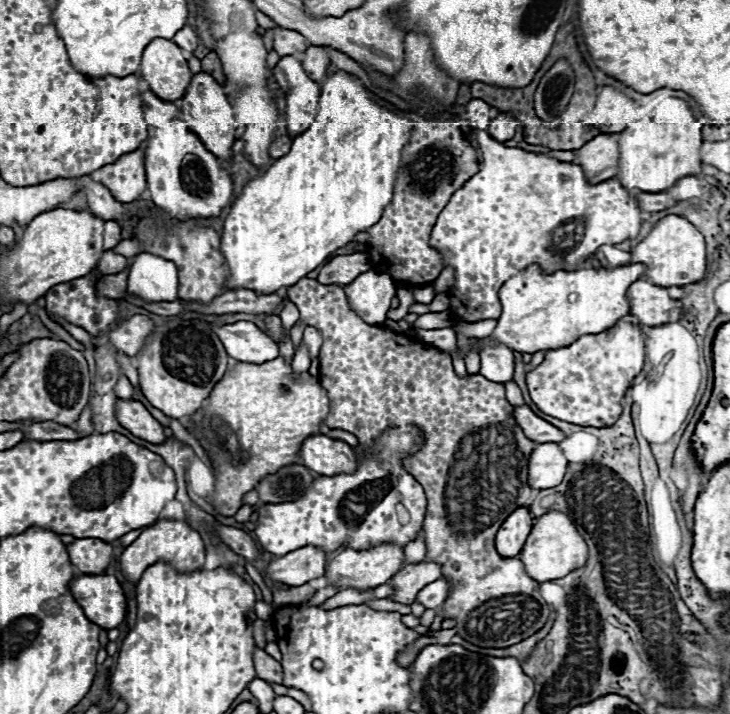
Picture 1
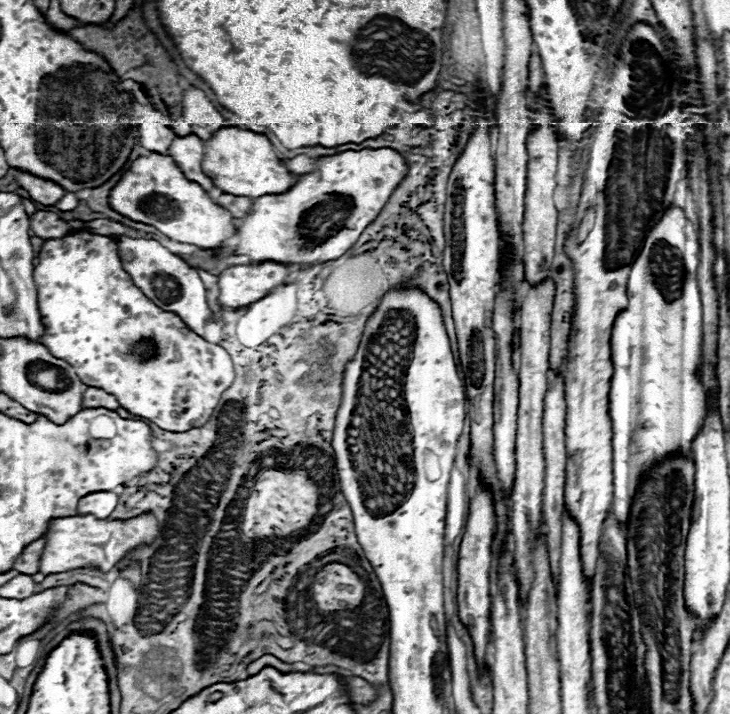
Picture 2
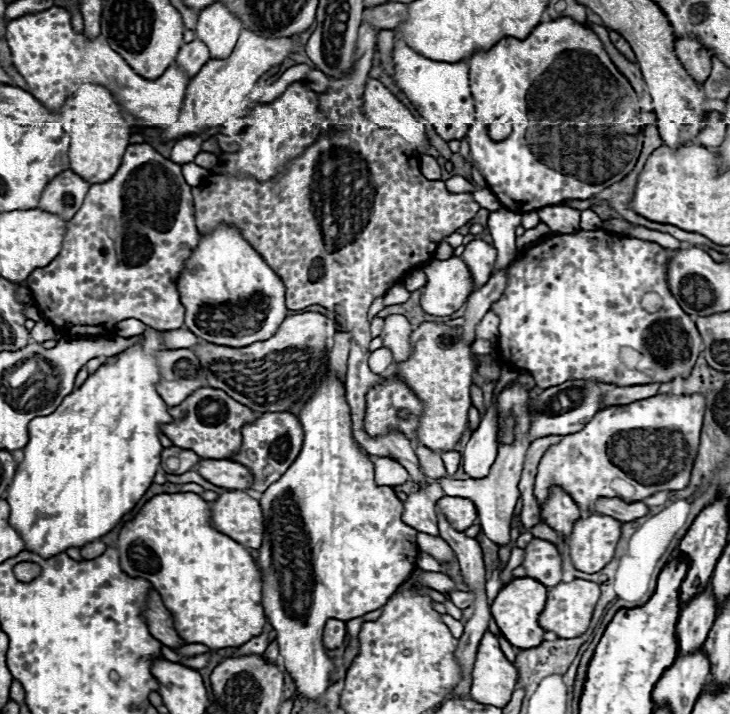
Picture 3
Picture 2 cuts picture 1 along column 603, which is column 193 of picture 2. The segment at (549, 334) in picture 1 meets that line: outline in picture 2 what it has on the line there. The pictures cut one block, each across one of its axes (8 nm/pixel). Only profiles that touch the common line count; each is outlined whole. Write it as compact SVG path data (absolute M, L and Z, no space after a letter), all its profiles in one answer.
M126 236L118 238L118 252L124 270L130 274L134 286L138 286L142 294L146 294L146 298L150 298L158 308L178 314L182 322L190 326L190 330L194 330L198 336L204 336L204 324L212 316L212 310L206 302L204 284L198 272L188 262L184 262L180 256L166 250L160 242L144 240L144 238L140 240L126 238Z

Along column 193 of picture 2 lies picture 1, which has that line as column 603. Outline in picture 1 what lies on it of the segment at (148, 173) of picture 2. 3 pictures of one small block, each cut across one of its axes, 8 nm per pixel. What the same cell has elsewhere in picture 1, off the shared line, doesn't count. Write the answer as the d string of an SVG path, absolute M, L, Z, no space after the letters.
M470 130L470 136L478 142L480 150L482 150L482 164L480 164L480 172L474 174L460 190L456 190L450 198L450 202L446 204L446 208L440 212L434 230L432 230L432 238L430 244L438 246L438 250L444 250L446 254L446 266L452 266L456 270L456 282L450 288L450 310L454 314L456 320L464 320L464 322L478 322L478 320L486 320L486 318L498 318L502 312L502 306L498 302L498 290L502 286L502 282L506 282L508 278L512 278L514 274L522 272L526 266L530 264L538 264L542 266L544 272L556 272L556 270L576 270L584 264L584 258L588 258L590 254L594 254L600 246L604 244L620 244L624 240L634 240L640 234L642 222L644 222L644 212L640 210L636 196L632 190L626 190L618 178L610 178L604 180L600 184L590 184L582 172L582 168L578 164L572 162L560 162L556 158L550 158L546 154L536 154L536 152L526 152L522 148L508 148L502 142L494 140L488 136L486 130Z

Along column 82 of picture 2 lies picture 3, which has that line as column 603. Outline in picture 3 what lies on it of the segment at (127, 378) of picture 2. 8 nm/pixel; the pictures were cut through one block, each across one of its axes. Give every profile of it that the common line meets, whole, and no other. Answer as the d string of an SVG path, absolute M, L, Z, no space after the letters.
M596 230L548 234L530 248L520 250L506 270L506 288L492 306L500 318L498 350L502 360L530 372L542 390L566 380L638 386L688 378L702 352L702 338L692 318L678 306L666 286L666 262L670 262L672 254L672 250L638 238L600 232L596 240Z

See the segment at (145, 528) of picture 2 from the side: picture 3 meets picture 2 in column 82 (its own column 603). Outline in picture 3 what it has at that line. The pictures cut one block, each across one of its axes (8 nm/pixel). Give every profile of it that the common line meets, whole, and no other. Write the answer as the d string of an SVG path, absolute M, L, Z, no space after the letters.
M590 514L576 520L570 538L566 536L574 568L586 574L600 572L612 560L618 538L620 522L610 516Z

